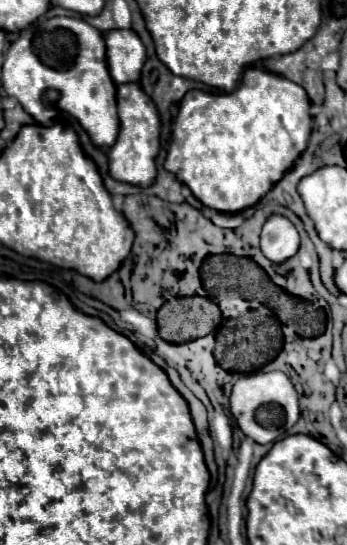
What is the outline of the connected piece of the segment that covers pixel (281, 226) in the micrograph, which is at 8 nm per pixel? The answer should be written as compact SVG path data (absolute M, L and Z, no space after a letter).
M282 215L268 217L268 221L262 227L260 247L270 261L282 263L290 259L298 251L298 245L300 245L298 231L286 217Z

